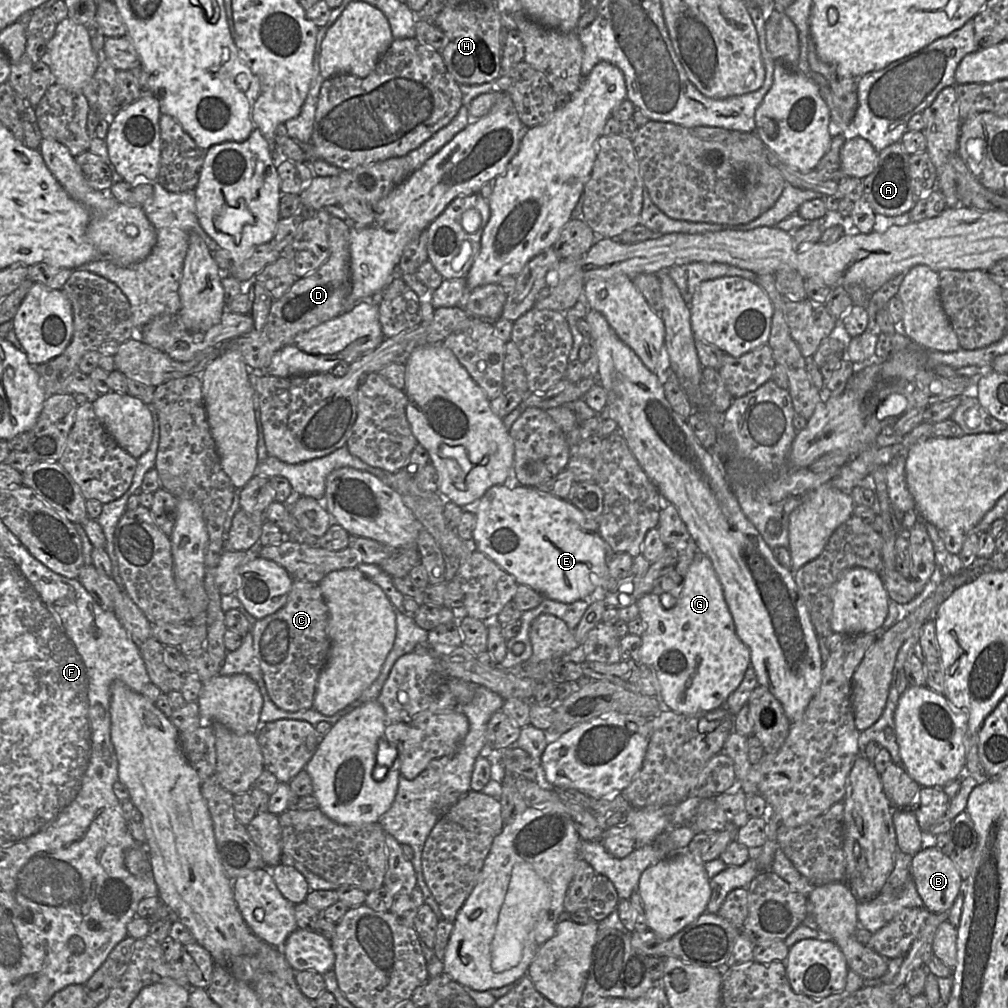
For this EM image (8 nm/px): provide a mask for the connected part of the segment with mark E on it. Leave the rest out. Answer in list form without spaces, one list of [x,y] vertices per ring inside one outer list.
[[[494,485],[480,498],[476,517],[473,541],[477,550],[511,574],[518,584],[530,586],[545,598],[562,603],[583,600],[598,587],[605,589],[606,541],[600,535],[599,522],[586,517],[569,500],[536,487],[518,485],[510,489],[505,485]]]

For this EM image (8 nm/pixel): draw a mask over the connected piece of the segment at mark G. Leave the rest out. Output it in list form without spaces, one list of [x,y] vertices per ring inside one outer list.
[[[698,551],[681,583],[674,583],[668,576],[664,576],[650,593],[637,601],[637,605],[644,622],[640,662],[654,673],[659,682],[659,694],[665,704],[672,711],[687,715],[705,713],[723,706],[744,678],[750,665],[750,650],[736,633],[731,611],[711,559]]]

